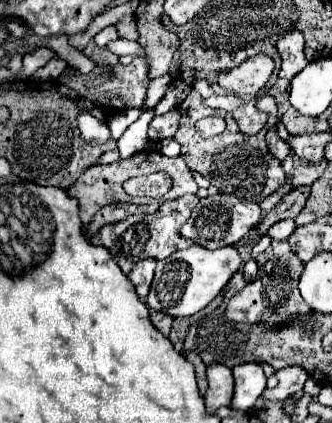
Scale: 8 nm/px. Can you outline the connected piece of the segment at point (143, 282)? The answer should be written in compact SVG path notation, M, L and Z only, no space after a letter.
M140 261L140 265L134 265L132 273L128 275L132 279L132 283L136 285L136 293L138 297L144 301L154 277L154 269L156 269L156 261Z

